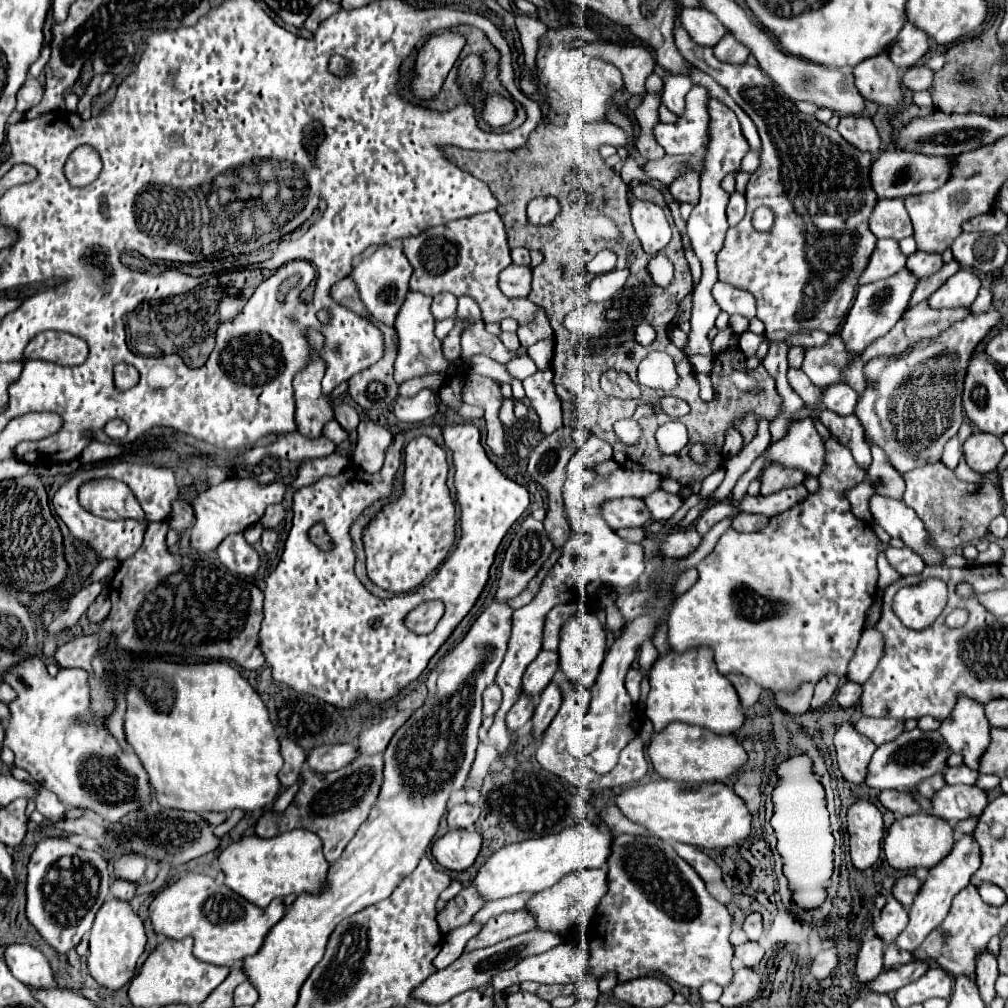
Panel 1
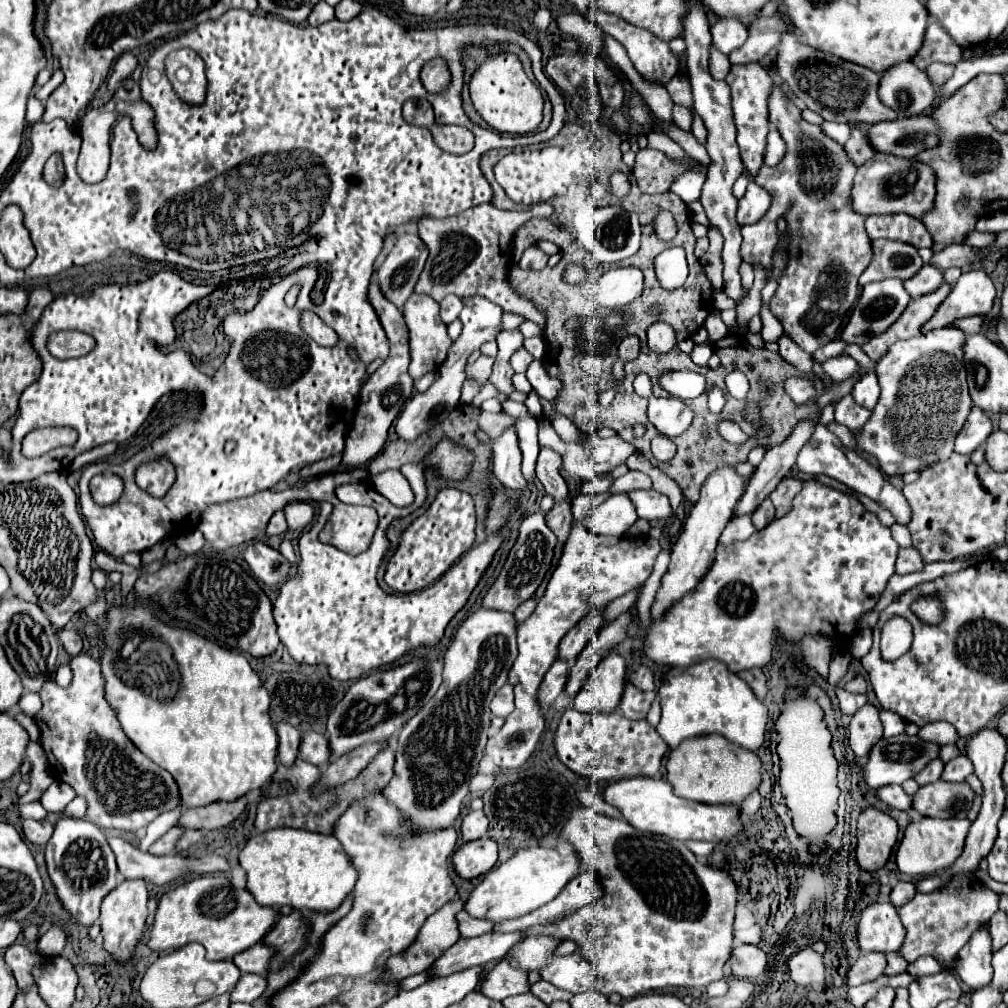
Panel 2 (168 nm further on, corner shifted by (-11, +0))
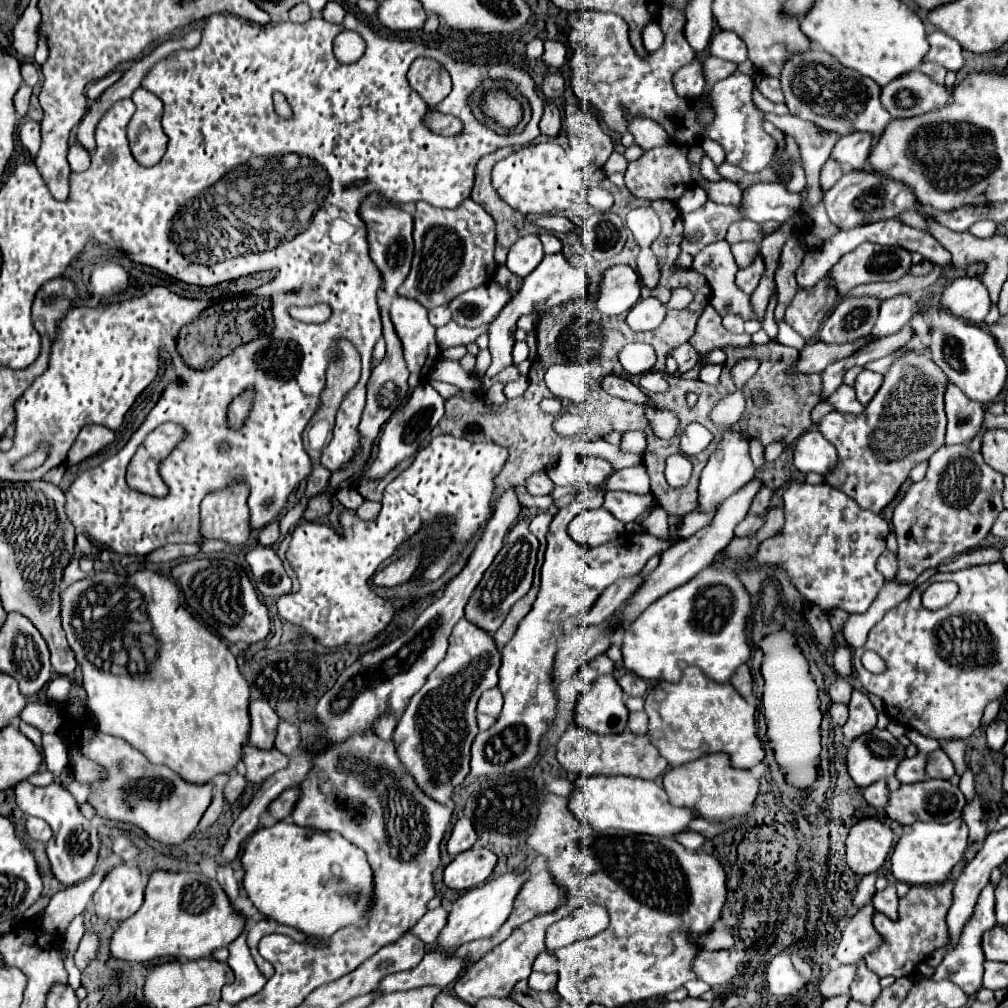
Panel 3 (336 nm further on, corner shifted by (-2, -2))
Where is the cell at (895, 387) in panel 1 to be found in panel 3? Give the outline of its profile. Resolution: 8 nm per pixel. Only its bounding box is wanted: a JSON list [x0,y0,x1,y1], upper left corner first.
[817,349,947,513]

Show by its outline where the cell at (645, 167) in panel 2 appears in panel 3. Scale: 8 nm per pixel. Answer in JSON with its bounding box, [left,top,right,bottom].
[624,143,693,203]

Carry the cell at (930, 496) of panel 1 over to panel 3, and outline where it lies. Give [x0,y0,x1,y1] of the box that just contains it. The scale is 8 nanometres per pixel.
[893,443,1003,583]

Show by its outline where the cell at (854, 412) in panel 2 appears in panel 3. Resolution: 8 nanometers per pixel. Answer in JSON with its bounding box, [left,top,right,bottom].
[827,385,863,413]

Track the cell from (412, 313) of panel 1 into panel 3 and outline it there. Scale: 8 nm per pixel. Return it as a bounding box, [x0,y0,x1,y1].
[389,297,439,387]

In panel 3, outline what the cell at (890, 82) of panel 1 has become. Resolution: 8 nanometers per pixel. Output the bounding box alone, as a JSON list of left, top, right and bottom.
[881,71,953,119]

